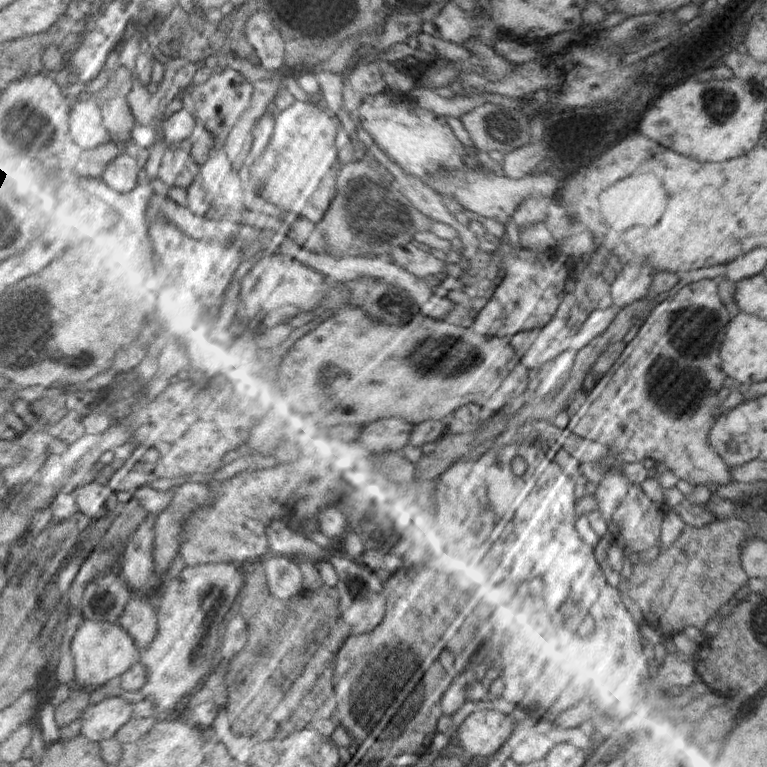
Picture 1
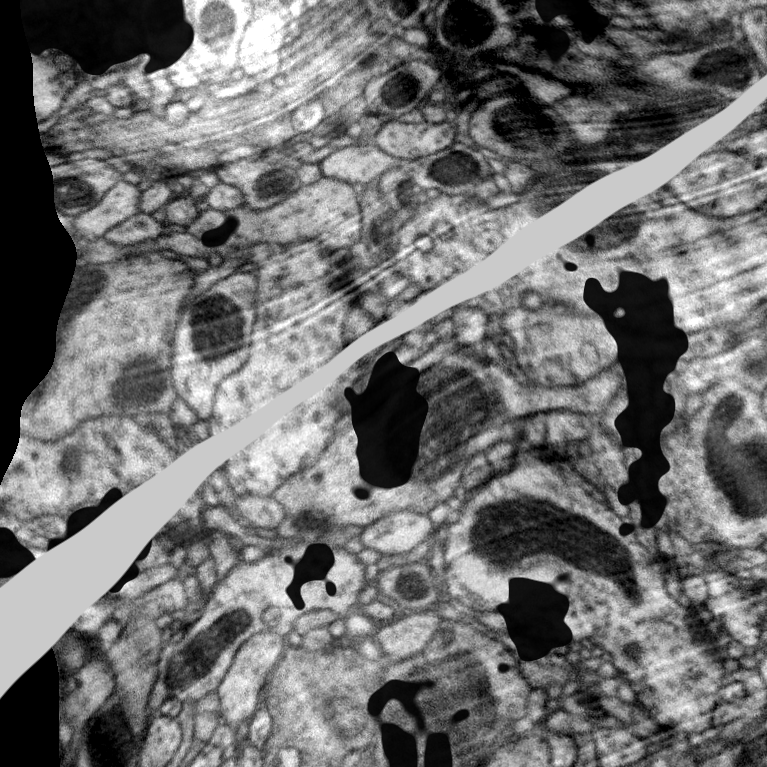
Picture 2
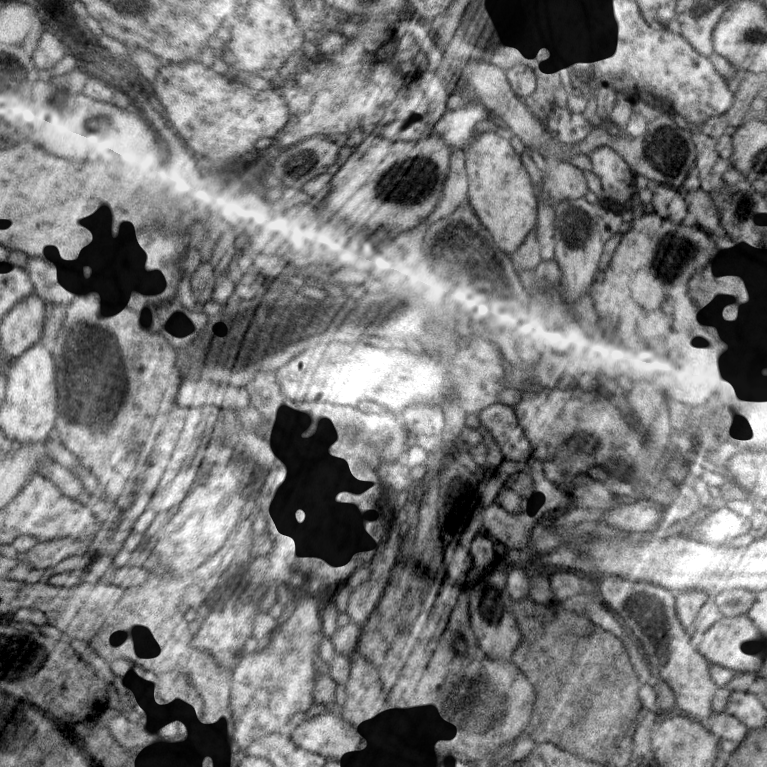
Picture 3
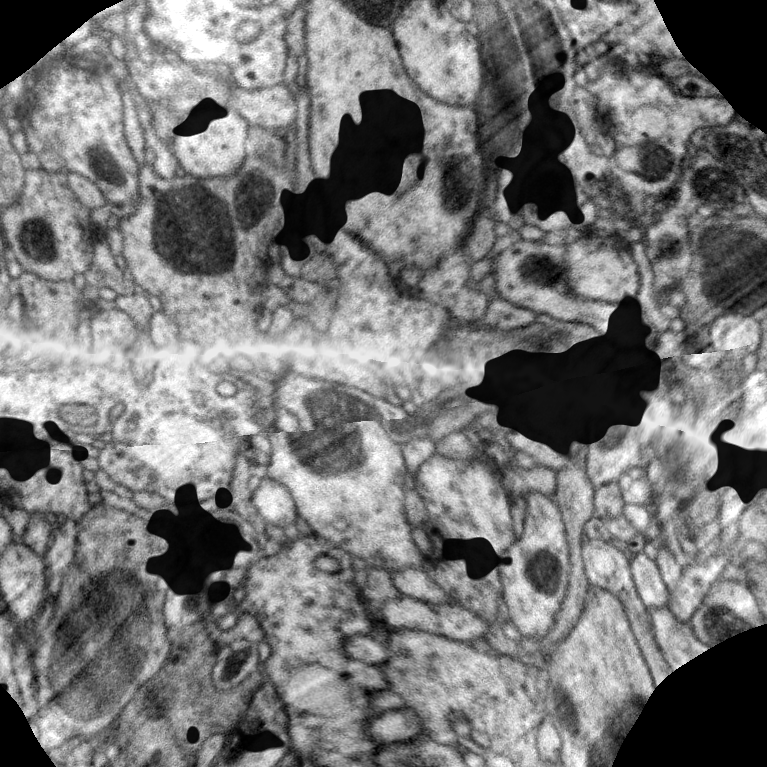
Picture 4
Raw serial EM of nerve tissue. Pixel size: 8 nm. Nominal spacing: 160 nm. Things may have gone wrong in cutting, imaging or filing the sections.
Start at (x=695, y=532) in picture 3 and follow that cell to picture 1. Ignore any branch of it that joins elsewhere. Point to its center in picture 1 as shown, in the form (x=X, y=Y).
(x=95, y=501)

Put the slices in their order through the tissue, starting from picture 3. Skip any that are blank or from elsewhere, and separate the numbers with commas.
3, 1, 4, 2

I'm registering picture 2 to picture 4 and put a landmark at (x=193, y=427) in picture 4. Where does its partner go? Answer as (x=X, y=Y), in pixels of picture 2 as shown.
(x=552, y=564)

